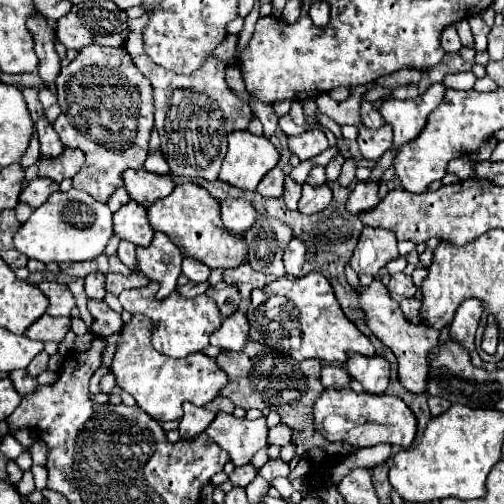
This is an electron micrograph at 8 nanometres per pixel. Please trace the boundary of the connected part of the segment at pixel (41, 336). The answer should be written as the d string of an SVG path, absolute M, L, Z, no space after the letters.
M43 315L41 319L37 319L27 331L25 337L35 339L35 341L53 341L53 343L61 343L67 335L67 331L71 329L71 317L51 317L51 315Z

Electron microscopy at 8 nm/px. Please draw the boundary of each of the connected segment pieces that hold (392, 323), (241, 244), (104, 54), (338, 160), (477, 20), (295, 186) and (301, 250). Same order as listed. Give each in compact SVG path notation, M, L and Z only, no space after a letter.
M375 279L367 289L363 289L363 293L359 293L359 305L363 305L369 329L395 353L399 361L401 385L411 393L425 393L431 371L431 351L439 345L439 331L427 329L423 323L411 325L409 321L403 321L403 315L399 313L399 303L387 297L387 287L379 279Z
M195 183L177 185L171 195L155 201L147 209L147 219L153 231L165 233L185 257L205 263L209 269L231 269L247 261L247 245L243 237L227 233L219 217L219 201L215 201L203 187Z
M87 45L61 69L57 97L61 115L53 129L65 147L81 149L87 157L83 169L73 177L73 187L107 203L113 191L123 185L121 173L125 169L143 169L153 129L151 81L135 67L123 47Z
M335 155L335 157L329 161L329 165L325 167L325 169L327 169L327 179L329 179L329 181L337 181L337 177L339 177L339 173L341 173L343 161L345 161L343 155Z
M473 15L473 17L469 17L469 25L471 25L473 37L475 37L475 49L477 49L477 51L487 49L489 27L487 27L487 23L483 21L483 17L481 17L481 15Z
M285 175L285 191L283 191L285 205L295 211L299 197L301 197L301 183L297 183L295 179L291 179L289 175Z
M291 239L287 249L285 249L285 255L283 255L283 261L285 261L285 269L287 269L287 275L291 277L299 277L301 275L301 267L305 263L305 245L299 241L299 239Z

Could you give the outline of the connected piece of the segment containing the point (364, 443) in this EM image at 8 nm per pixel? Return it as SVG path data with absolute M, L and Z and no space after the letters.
M325 389L313 407L313 419L315 419L315 429L325 439L349 443L355 449L373 447L377 443L411 447L417 431L415 415L397 397L369 395L369 393L357 395L353 389Z

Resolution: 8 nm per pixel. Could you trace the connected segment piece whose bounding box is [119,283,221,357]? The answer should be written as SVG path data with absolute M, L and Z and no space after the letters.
M149 283L143 289L123 291L119 295L119 301L125 311L143 313L145 317L149 317L153 321L151 345L167 357L187 357L189 353L195 353L195 351L201 351L203 347L207 347L211 333L215 333L221 327L219 313L215 313L215 303L211 301L211 297L199 295L195 299L187 299L175 291L171 297L157 301L155 299L157 289L159 287L155 283Z

